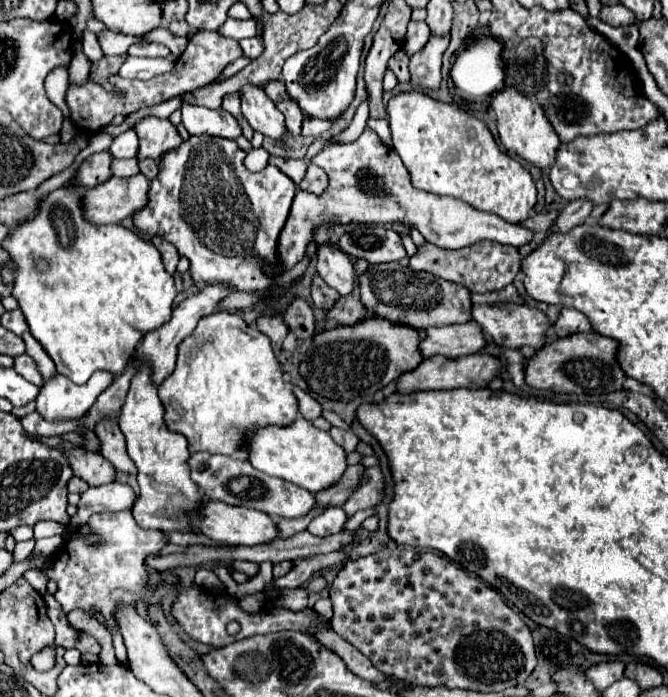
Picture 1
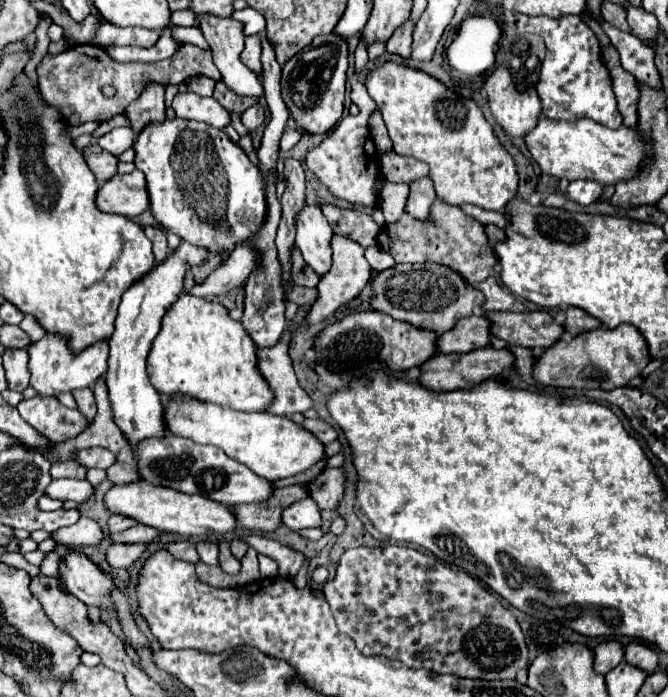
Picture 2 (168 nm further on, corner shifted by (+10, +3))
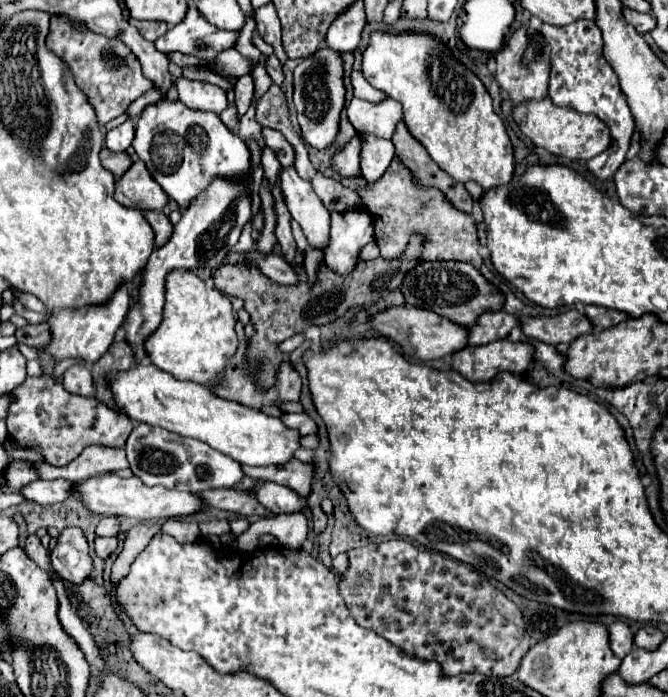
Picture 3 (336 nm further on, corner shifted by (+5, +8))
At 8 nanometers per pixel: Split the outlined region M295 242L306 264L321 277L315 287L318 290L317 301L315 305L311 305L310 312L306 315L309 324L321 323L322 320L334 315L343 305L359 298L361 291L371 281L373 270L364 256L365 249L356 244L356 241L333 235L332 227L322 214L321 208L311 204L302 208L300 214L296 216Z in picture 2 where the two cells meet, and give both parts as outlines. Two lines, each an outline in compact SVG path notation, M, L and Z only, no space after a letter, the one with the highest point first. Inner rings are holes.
M307 204L296 216L296 247L304 261L322 277L332 268L332 227L319 207Z
M333 235L331 246L333 250L332 268L320 278L319 284L315 287L318 290L318 298L315 305L311 305L310 312L306 315L309 324L321 323L322 320L334 315L343 305L359 298L361 291L371 281L373 274L373 270L364 256L365 249L360 244L356 244L356 241Z

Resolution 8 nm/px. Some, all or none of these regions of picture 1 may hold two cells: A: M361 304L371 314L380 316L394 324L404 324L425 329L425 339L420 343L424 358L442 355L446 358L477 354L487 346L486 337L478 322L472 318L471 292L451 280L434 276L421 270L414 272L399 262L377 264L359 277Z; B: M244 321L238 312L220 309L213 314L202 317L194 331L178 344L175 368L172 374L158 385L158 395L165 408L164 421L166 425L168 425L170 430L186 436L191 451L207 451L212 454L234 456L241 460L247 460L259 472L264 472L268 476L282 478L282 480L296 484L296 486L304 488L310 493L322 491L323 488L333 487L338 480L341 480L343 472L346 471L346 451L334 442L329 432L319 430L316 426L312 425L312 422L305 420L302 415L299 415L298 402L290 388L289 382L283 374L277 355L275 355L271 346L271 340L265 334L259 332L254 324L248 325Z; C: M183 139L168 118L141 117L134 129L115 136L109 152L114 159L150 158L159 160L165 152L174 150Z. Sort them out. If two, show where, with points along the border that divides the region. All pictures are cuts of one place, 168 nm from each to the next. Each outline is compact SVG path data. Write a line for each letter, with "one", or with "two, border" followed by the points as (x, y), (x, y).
A: two, border (472, 320), (432, 326), (425, 329)
B: two, border (299, 415), (292, 423), (265, 425), (256, 430), (245, 441), (243, 446), (248, 460)
C: two, border (134, 129), (138, 139), (136, 155), (138, 157)

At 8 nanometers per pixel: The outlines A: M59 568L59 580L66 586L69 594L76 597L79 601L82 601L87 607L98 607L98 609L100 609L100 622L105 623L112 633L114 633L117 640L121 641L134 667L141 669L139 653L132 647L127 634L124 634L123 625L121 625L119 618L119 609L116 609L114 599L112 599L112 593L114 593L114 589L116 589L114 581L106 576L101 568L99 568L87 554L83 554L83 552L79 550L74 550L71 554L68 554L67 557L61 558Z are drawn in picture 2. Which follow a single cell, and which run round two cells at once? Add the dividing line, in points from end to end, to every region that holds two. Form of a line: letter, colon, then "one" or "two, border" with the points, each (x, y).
A: one

